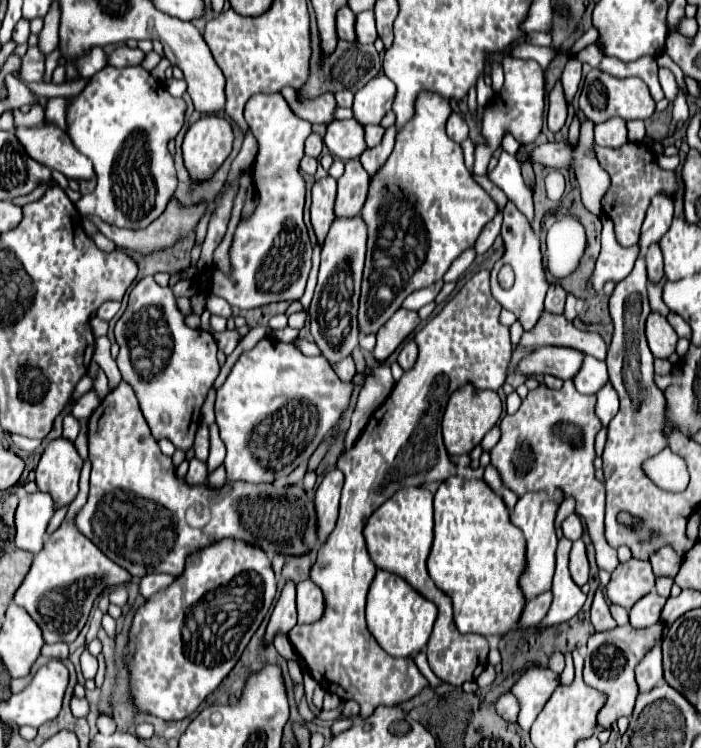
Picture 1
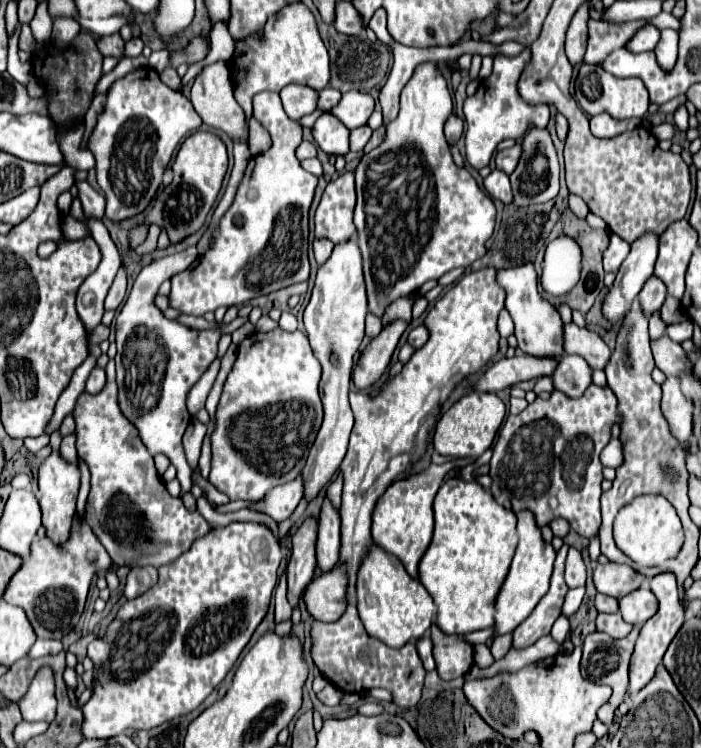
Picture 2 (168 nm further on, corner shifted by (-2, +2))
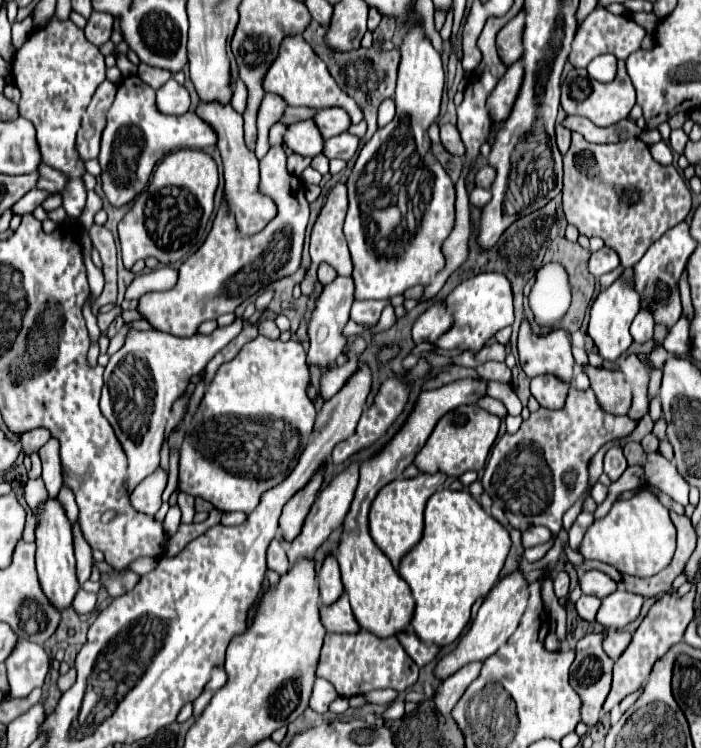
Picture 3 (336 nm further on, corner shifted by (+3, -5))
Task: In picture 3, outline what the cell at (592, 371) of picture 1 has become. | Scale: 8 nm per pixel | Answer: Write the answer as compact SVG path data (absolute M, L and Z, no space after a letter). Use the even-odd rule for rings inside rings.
M552 374L536 376L532 378L530 392L540 402L540 406L550 410L560 410L568 398L568 392L572 388L572 382L564 382L560 378L554 378Z

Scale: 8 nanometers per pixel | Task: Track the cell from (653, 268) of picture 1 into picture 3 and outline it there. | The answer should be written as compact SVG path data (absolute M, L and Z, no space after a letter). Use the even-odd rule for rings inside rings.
M640 308L640 312L636 314L632 326L630 326L632 338L636 342L650 342L652 340L652 332L654 332L654 316L648 308Z

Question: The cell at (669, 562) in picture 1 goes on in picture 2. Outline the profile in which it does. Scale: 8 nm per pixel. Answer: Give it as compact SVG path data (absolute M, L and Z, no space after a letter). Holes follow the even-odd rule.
M657 575L651 579L651 591L655 593L657 601L659 601L659 609L657 613L641 625L639 629L639 637L635 641L635 651L631 655L631 667L629 667L629 691L627 693L637 693L641 691L655 675L657 665L661 663L669 643L673 641L673 637L677 635L677 631L681 629L683 621L685 621L685 611L683 605L679 603L679 595L677 595L677 583L675 583L675 575Z

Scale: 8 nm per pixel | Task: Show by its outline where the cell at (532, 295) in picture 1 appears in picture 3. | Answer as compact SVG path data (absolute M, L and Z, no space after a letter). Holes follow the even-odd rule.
M524 318L518 332L518 356L528 376L554 374L566 382L572 380L574 358L564 330L552 330L540 336L530 330L530 322Z

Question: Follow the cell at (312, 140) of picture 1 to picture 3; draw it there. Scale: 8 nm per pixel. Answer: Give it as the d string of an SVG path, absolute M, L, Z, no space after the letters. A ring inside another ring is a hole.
M292 152L292 154L288 156L288 170L290 170L294 176L300 176L302 170L304 170L306 166L310 166L310 160L312 160L312 158L308 158L308 156L300 156L300 154Z

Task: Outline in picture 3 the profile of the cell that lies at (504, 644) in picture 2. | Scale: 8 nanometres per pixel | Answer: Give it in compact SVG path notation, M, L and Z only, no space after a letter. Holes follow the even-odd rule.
M470 662L470 664L462 666L462 670L458 670L454 676L450 676L450 678L446 678L446 680L442 682L442 686L440 686L438 692L436 692L434 702L436 702L438 710L440 710L444 716L448 716L448 714L452 712L454 704L456 704L458 698L464 694L464 690L478 678L478 674L480 674L480 670L482 670L482 664L484 664L484 662Z

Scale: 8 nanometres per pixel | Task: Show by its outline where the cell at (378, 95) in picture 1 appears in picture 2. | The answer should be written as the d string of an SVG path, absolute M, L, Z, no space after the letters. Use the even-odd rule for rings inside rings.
M349 91L341 97L341 101L331 109L331 113L345 123L345 127L355 129L367 123L369 115L373 113L373 97L369 93L361 93L361 91Z

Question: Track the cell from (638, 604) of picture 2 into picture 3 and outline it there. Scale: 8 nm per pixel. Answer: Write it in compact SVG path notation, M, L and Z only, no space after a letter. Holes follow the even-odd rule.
M616 590L614 594L606 596L602 600L602 606L598 610L598 622L602 626L610 626L610 628L624 628L628 624L632 624L634 620L638 620L640 610L642 610L644 598L626 590Z

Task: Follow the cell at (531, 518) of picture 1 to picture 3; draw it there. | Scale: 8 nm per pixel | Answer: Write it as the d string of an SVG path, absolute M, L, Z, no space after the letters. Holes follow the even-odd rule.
M518 568L510 574L506 574L494 588L492 592L484 598L474 622L470 624L470 630L466 632L466 636L462 636L458 648L444 656L442 660L438 660L438 666L436 666L436 676L446 680L448 676L452 676L460 666L468 664L468 662L474 662L474 660L486 660L488 656L492 656L512 634L514 630L518 628L520 624L520 618L524 616L526 612L526 604L528 604L528 598L530 598L530 592L528 592L528 580L524 576L524 572Z

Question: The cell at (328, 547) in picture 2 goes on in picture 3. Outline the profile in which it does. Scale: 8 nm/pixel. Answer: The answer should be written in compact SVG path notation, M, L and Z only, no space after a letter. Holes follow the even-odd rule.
M328 554L322 562L322 568L318 572L318 588L320 588L320 600L326 606L336 602L344 590L340 580L340 566L334 554Z

